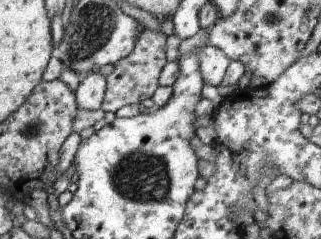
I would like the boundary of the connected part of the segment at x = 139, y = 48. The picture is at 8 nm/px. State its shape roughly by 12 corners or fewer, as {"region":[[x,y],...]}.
{"region":[[143,29],[106,78],[103,112],[159,88],[166,36]]}

